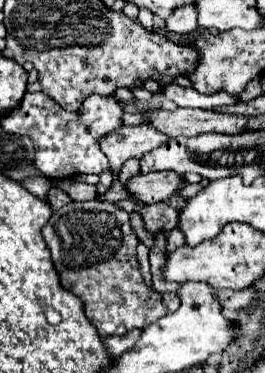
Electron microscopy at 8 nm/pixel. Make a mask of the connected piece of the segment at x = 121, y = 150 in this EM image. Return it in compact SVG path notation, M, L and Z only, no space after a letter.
M141 123L135 127L119 127L119 131L111 131L111 135L99 139L99 147L113 167L113 179L117 179L119 169L127 159L141 159L147 151L167 143L167 139L169 137L163 133Z

